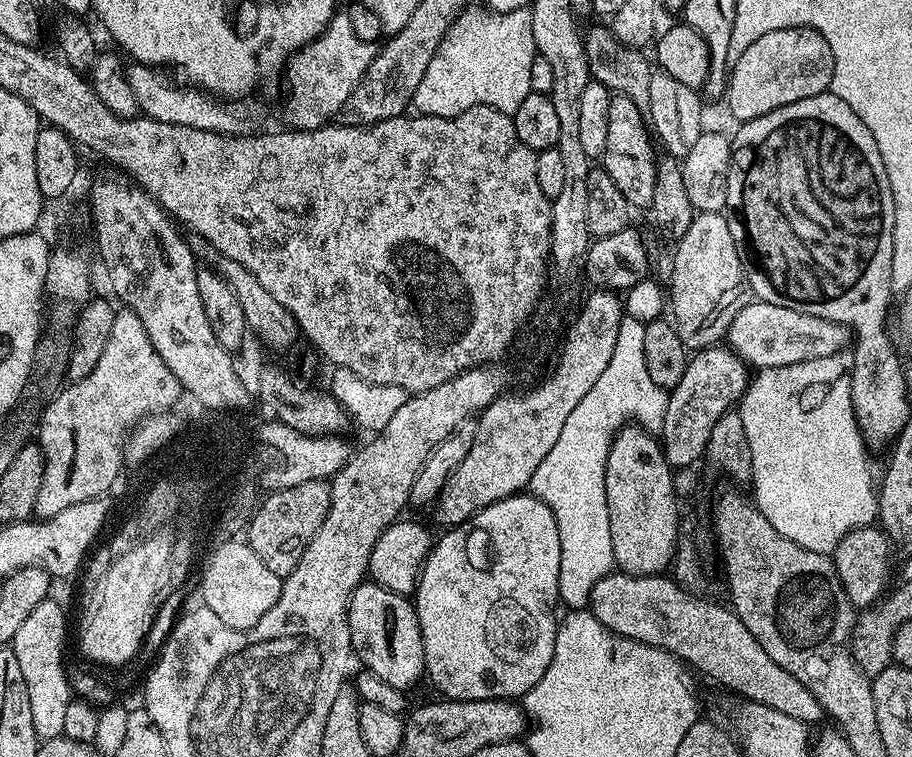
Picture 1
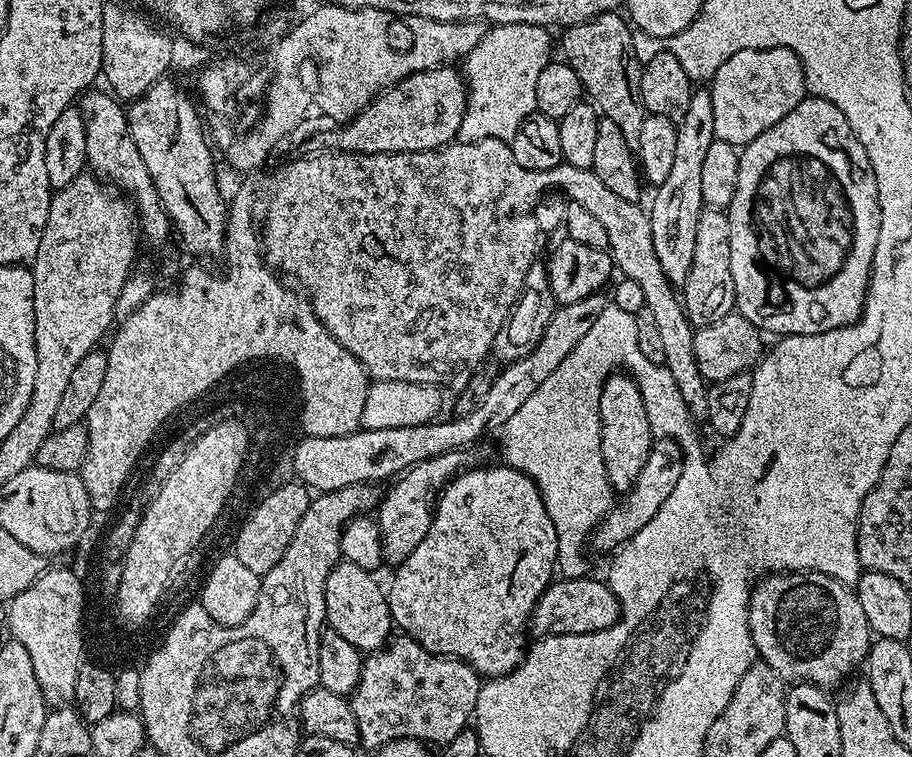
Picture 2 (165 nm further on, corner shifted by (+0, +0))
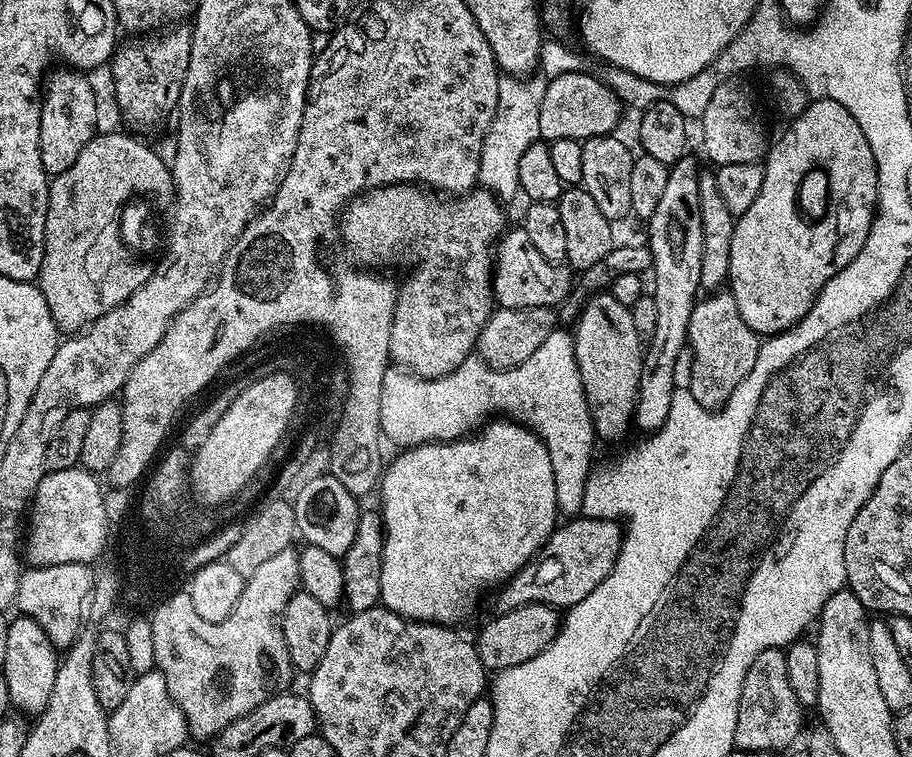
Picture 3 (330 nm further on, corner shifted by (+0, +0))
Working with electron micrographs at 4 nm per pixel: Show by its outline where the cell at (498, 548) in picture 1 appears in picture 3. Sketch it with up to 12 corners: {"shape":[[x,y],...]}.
{"shape":[[507,418],[383,469],[380,604],[460,626],[558,527]]}

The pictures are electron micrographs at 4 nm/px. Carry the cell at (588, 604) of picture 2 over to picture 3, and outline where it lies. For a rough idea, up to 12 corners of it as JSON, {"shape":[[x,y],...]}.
{"shape":[[549,604],[493,617],[474,640],[492,674],[550,646],[562,623]]}

